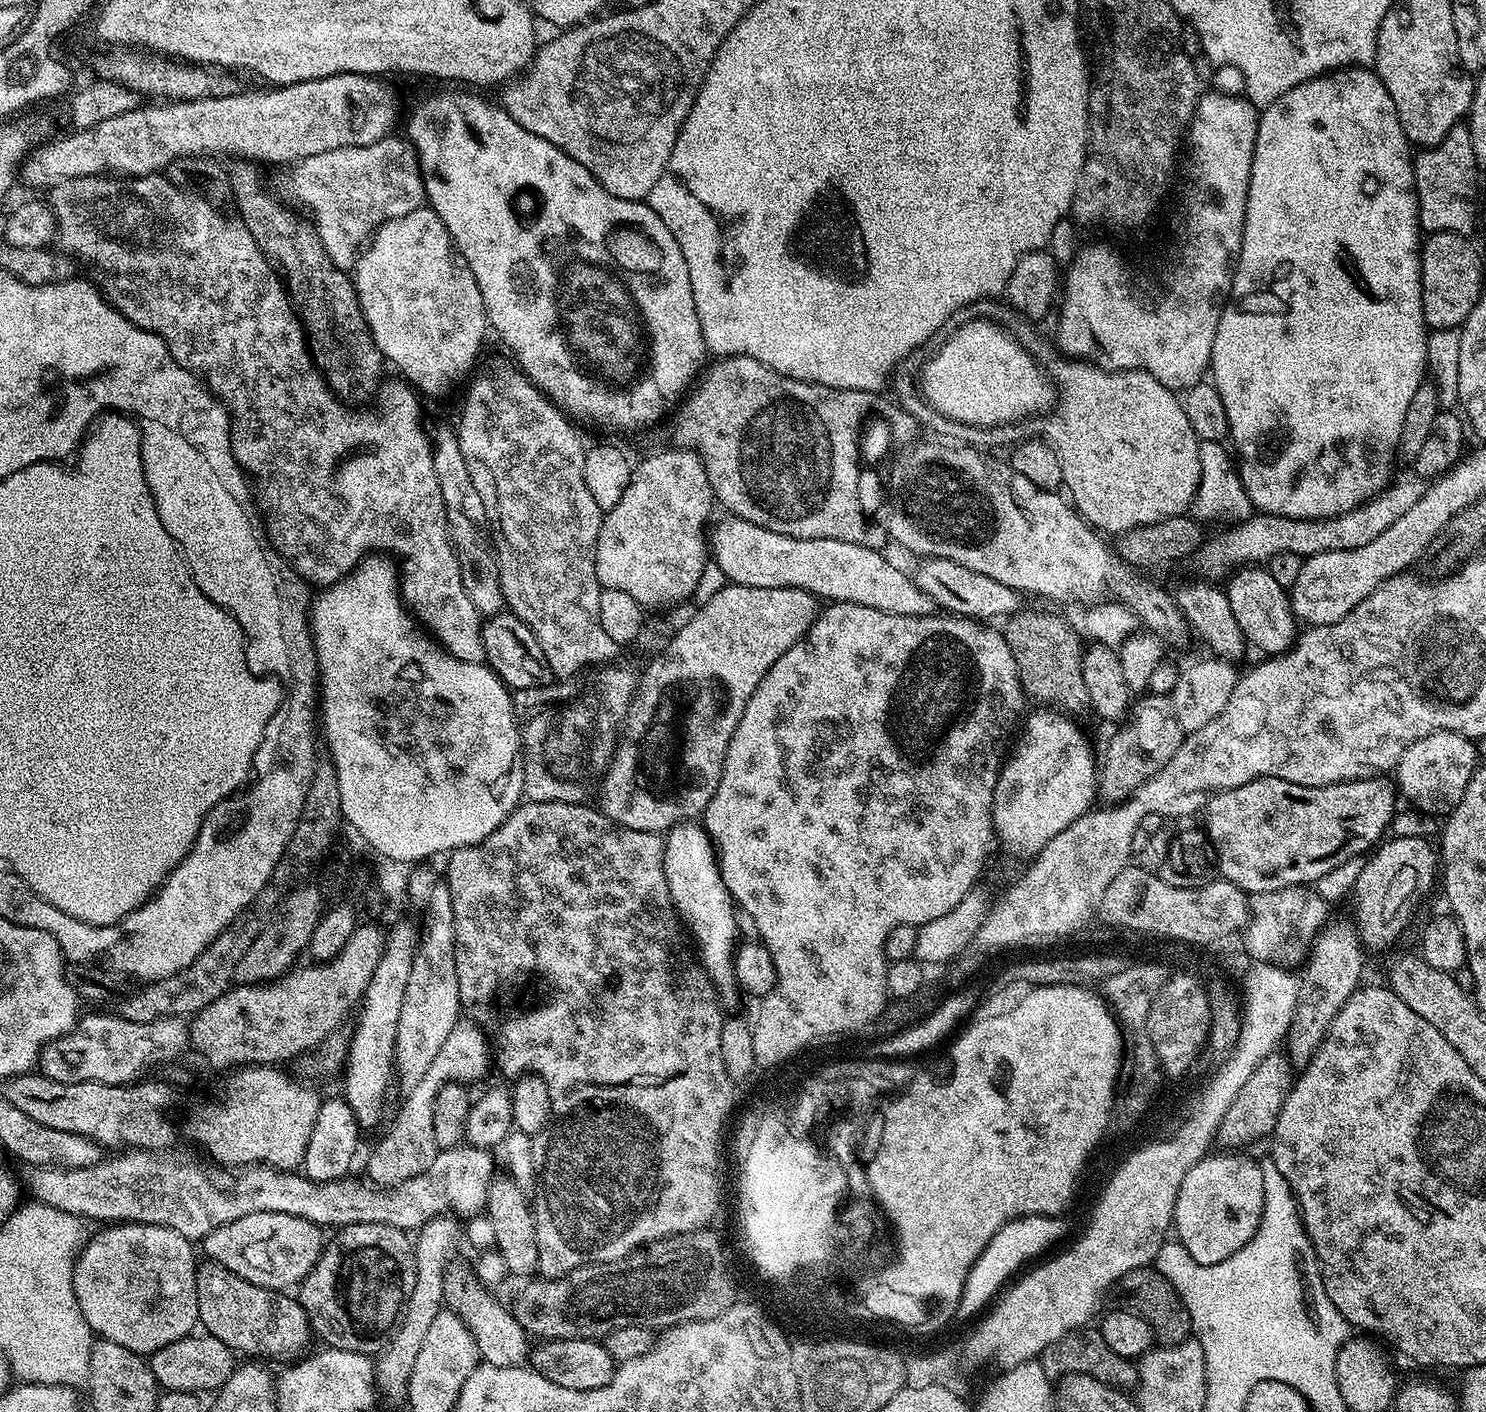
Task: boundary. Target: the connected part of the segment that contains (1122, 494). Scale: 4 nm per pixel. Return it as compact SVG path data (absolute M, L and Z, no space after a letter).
M1064 358L1061 361L1058 403L1039 421L1039 423L1041 422L1039 435L1047 440L1048 445L1055 450L1056 455L1060 458L1062 478L1064 479L1063 487L1068 488L1067 495L1070 497L1072 507L1093 528L1101 533L1116 532L1115 534L1123 534L1132 528L1141 528L1159 520L1168 520L1172 516L1185 515L1192 507L1192 499L1198 490L1200 481L1200 463L1198 462L1200 440L1197 439L1193 427L1190 426L1190 419L1186 416L1181 397L1173 389L1159 384L1148 372L1139 372L1138 370L1108 372L1105 368L1096 368L1092 364L1075 358Z

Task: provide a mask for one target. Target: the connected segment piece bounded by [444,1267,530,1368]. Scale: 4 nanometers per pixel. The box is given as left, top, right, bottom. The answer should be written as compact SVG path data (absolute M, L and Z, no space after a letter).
M453 1267L444 1278L444 1298L447 1307L459 1313L468 1324L480 1351L481 1361L503 1368L519 1368L529 1359L530 1337L511 1311L507 1307L503 1308L487 1292L489 1291L479 1280L470 1279L469 1269L467 1272L464 1268Z

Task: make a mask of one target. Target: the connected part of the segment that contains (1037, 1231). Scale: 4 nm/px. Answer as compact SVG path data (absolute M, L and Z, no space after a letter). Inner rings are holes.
M1028 1215L1011 1220L1001 1230L995 1232L994 1238L986 1249L975 1260L963 1283L962 1297L956 1307L955 1317L966 1320L976 1315L984 1306L1003 1289L1002 1284L1018 1269L1023 1269L1026 1262L1039 1259L1040 1254L1060 1241L1068 1232L1068 1226L1063 1217ZM1024 1265L1024 1266L1023 1266ZM1002 1286L1002 1287L1001 1287Z

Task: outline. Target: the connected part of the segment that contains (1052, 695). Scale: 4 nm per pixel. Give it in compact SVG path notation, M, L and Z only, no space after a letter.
M1021 609L1012 617L1007 619L1004 626L1004 637L1010 646L1011 654L1014 656L1015 664L1019 668L1019 680L1025 695L1042 703L1042 706L1053 706L1068 714L1078 715L1089 709L1089 695L1082 677L1081 658L1083 656L1084 644L1080 642L1079 636L1058 616L1042 610Z

